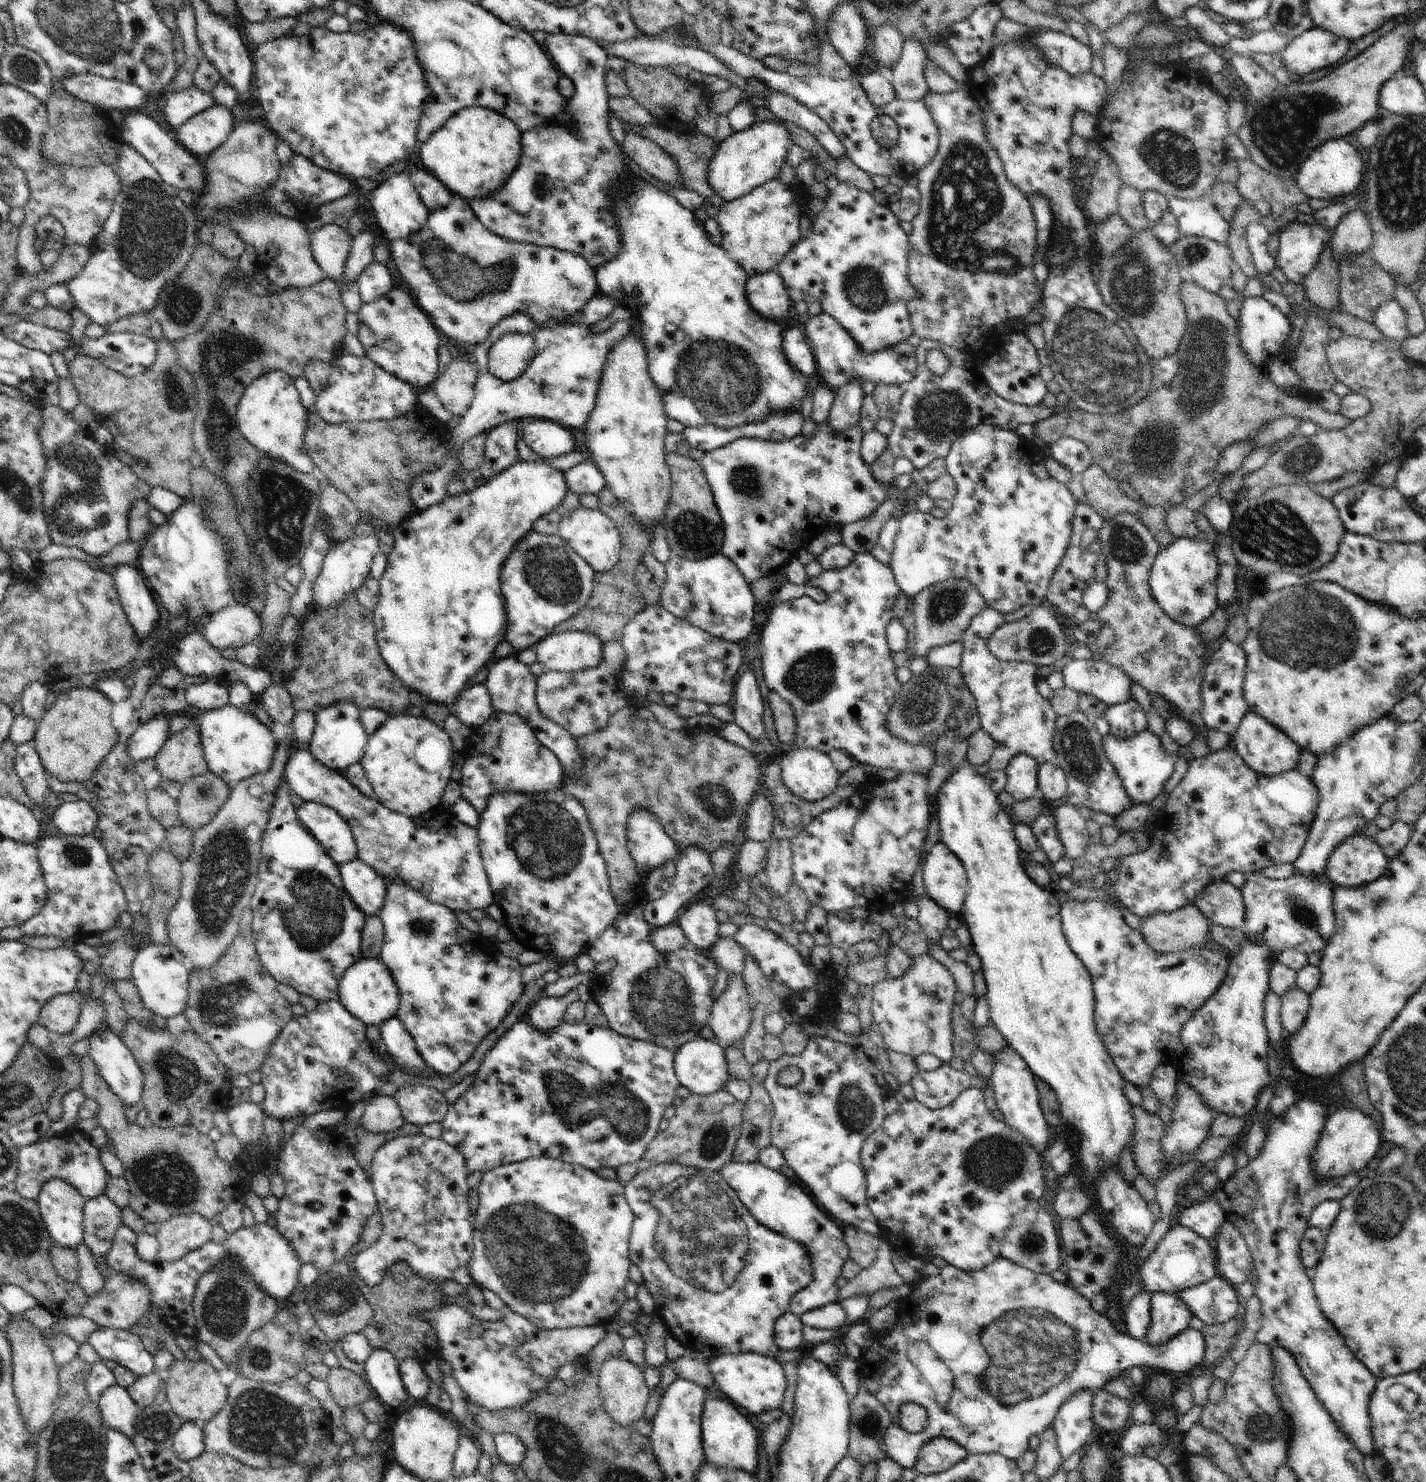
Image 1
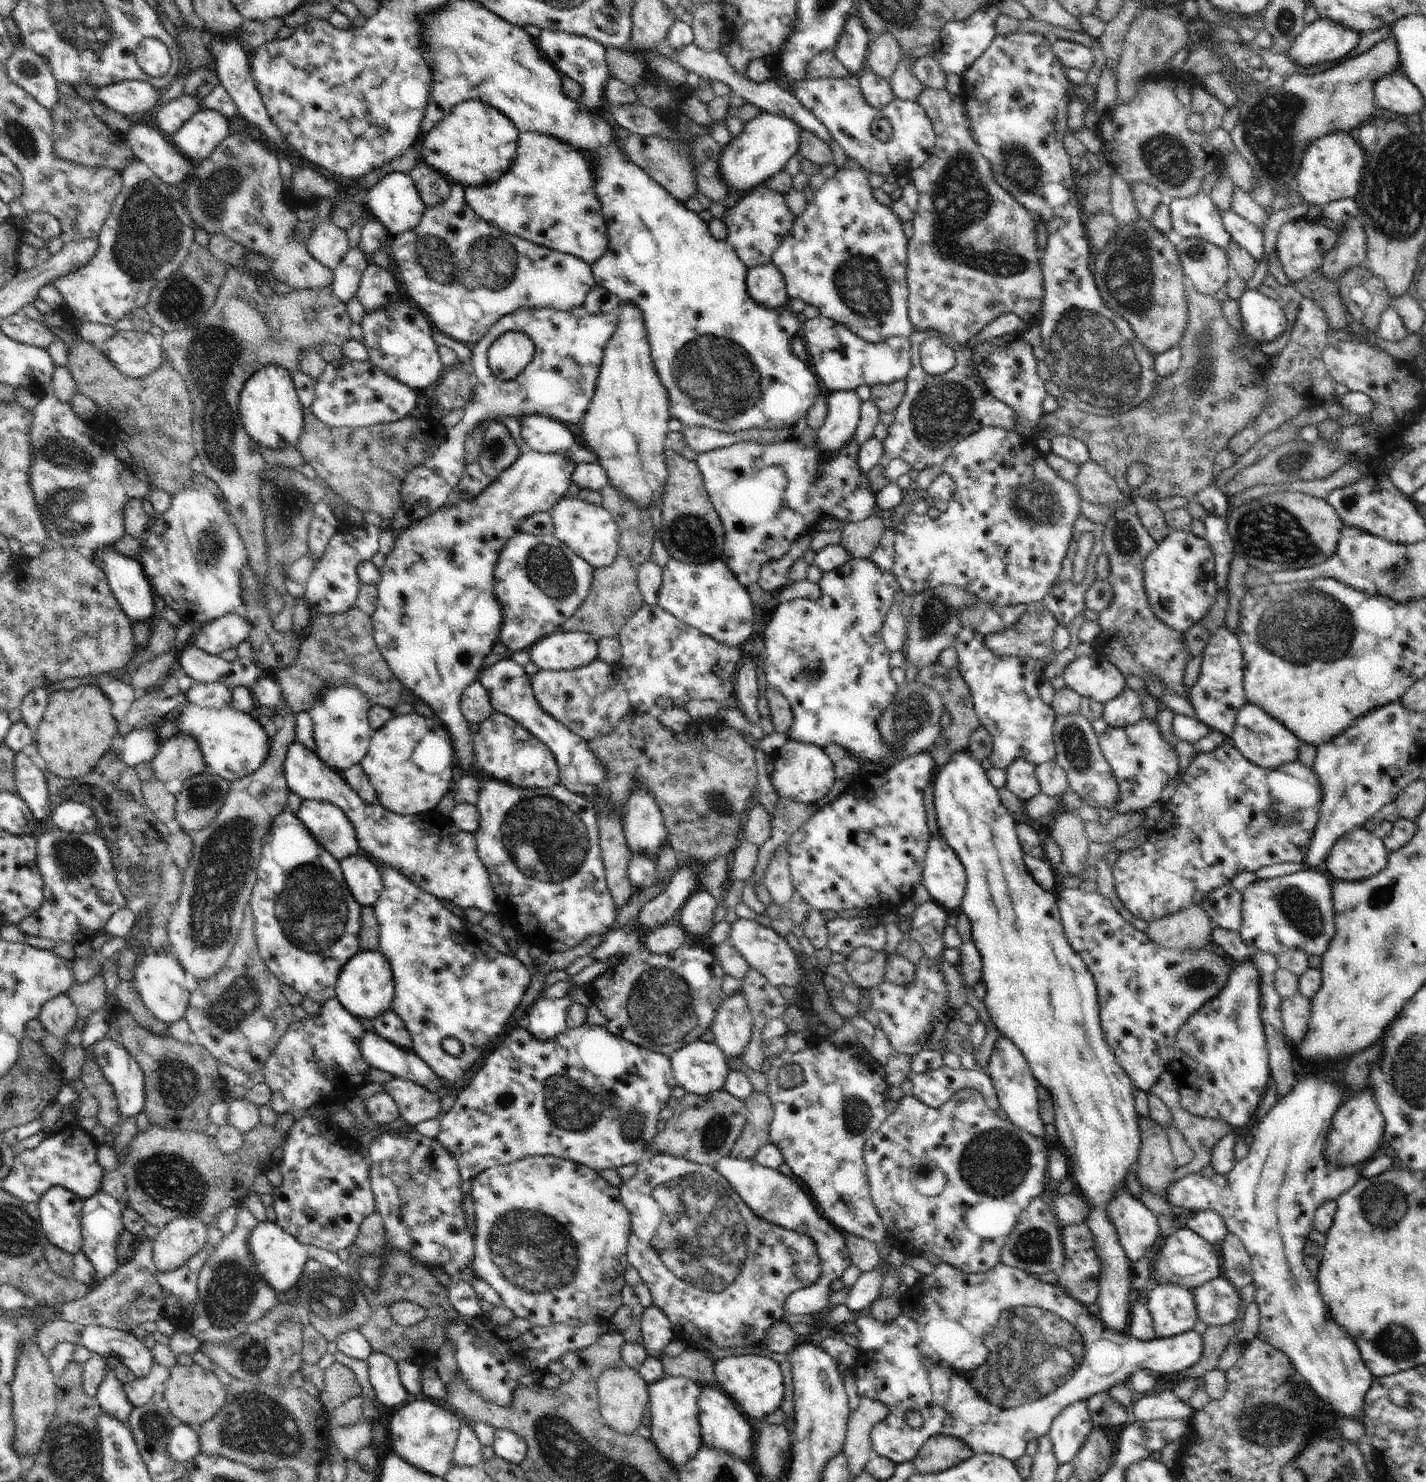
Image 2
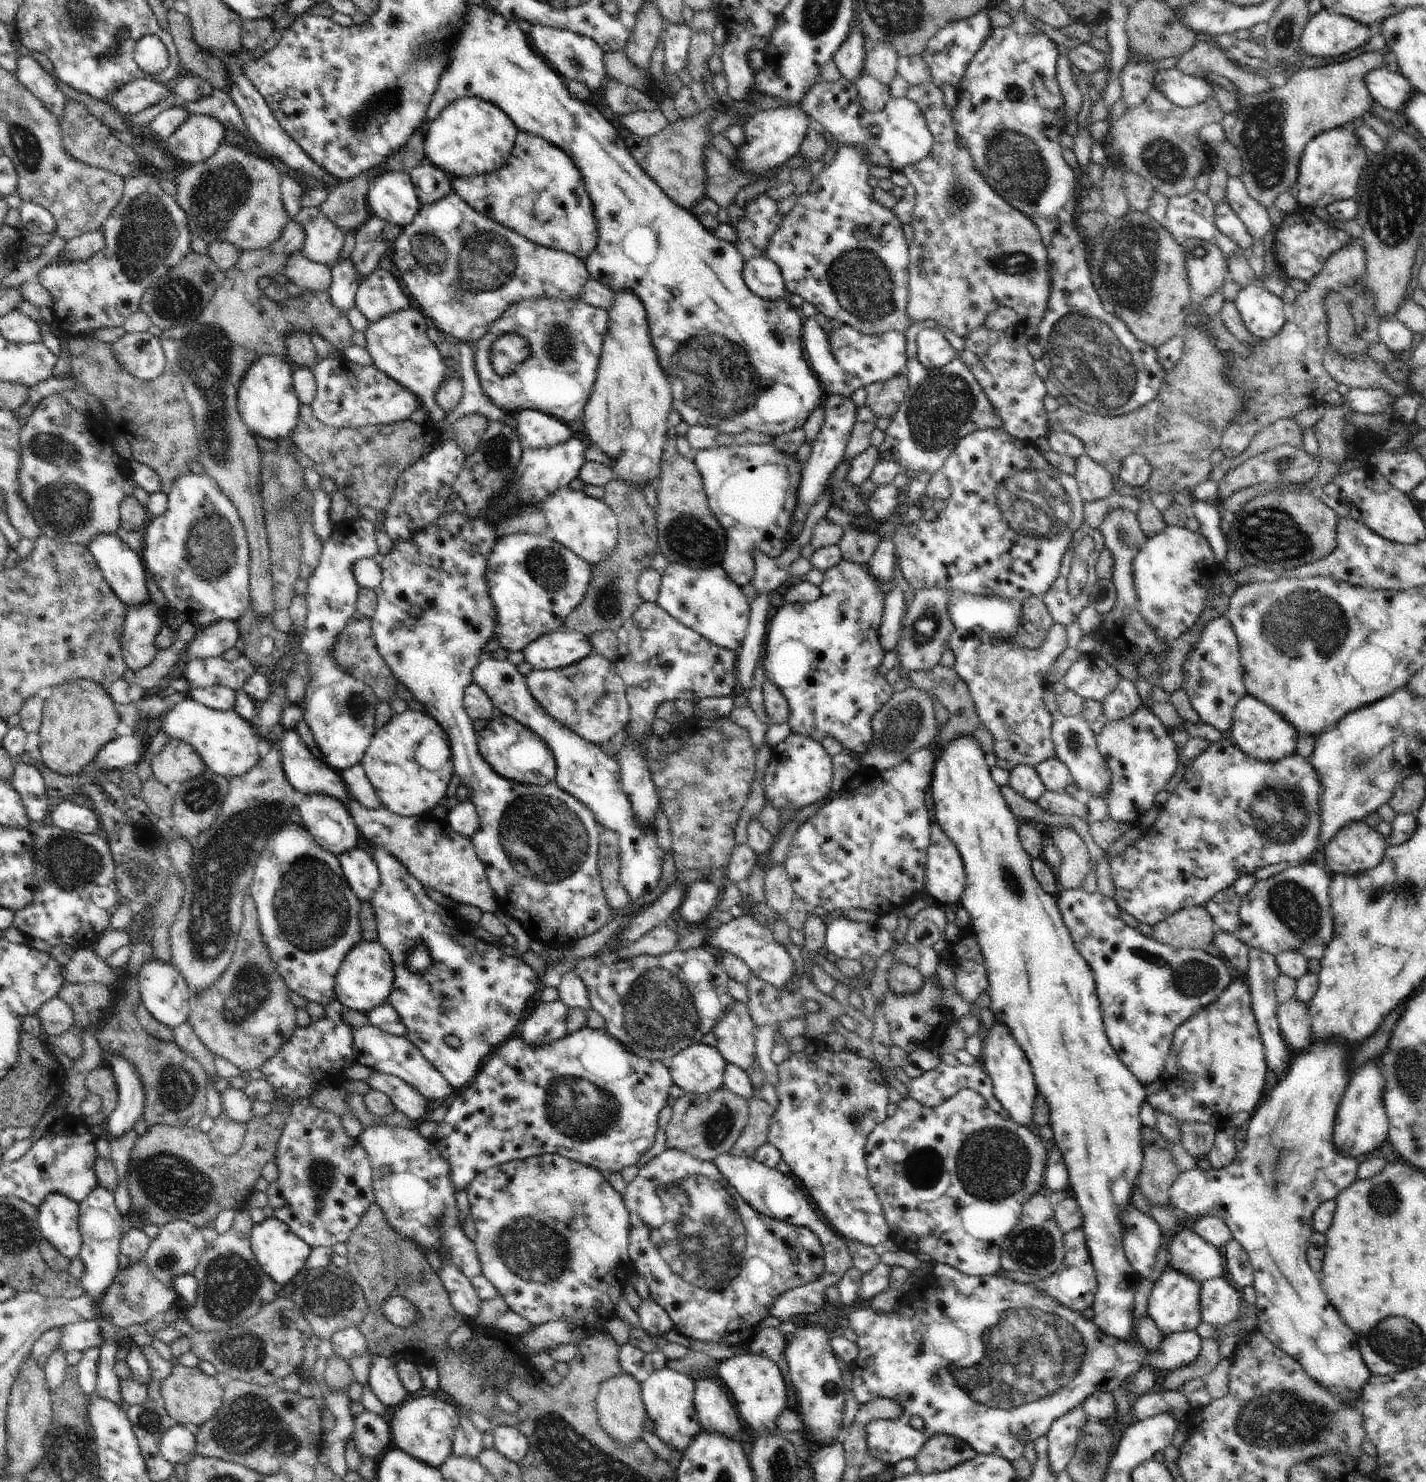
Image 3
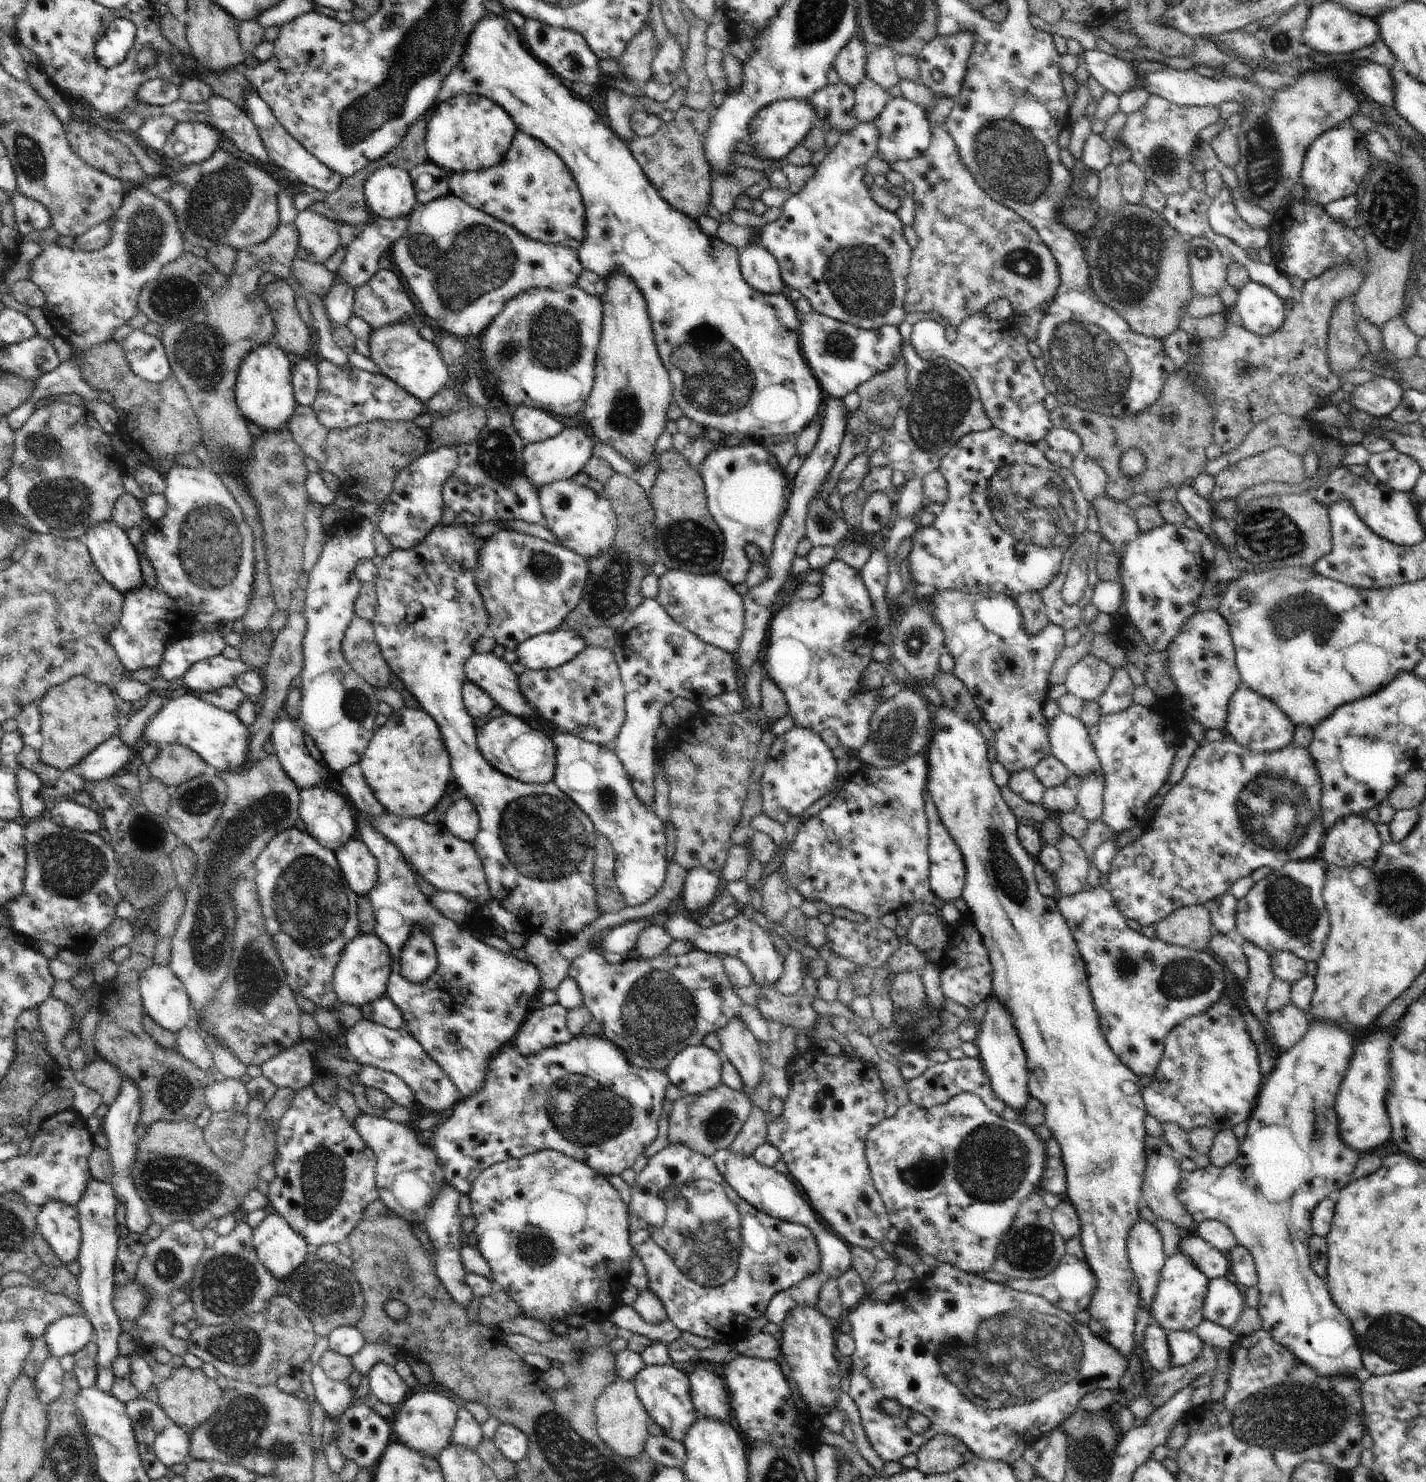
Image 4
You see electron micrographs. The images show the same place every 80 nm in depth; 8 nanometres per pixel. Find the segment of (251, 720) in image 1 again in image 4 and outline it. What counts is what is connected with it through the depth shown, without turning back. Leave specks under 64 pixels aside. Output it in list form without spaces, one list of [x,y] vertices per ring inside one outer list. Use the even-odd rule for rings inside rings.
[[[188,692],[185,696],[170,699],[156,714],[156,718],[146,726],[142,738],[147,746],[157,746],[158,750],[168,744],[190,748],[216,771],[236,773],[250,758],[248,730],[234,712],[217,708],[196,694]]]

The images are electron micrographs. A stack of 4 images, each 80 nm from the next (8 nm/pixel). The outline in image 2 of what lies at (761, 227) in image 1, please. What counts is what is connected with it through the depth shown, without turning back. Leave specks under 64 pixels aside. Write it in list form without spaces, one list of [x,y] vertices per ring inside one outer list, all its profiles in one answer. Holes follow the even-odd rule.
[[[758,188],[740,197],[734,208],[726,210],[721,220],[728,228],[725,242],[747,268],[756,268],[756,264],[771,264],[772,254],[780,246],[780,240],[790,234],[796,216],[790,212],[785,196],[771,189]]]

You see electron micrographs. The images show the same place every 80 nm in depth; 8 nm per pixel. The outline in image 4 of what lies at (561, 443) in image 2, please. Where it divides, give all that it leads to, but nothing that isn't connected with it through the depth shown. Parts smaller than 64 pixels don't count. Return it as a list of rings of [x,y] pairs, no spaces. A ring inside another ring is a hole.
[[[518,405],[511,411],[512,428],[522,438],[524,445],[554,438],[565,428],[554,416],[544,410]]]

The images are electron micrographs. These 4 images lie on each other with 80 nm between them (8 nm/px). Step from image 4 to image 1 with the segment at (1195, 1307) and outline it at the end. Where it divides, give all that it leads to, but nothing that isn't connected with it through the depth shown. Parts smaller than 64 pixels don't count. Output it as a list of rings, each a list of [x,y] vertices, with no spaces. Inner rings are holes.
[[[1154,1293],[1151,1296],[1150,1328],[1142,1341],[1155,1347],[1166,1344],[1188,1328],[1192,1317],[1179,1294]]]

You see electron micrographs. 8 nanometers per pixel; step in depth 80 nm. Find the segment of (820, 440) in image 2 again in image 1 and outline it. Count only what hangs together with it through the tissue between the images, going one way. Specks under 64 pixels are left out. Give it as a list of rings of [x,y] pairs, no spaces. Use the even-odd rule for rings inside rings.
[[[848,380],[835,390],[832,409],[828,416],[828,428],[832,432],[848,432],[859,425],[861,407],[865,398],[862,380]]]

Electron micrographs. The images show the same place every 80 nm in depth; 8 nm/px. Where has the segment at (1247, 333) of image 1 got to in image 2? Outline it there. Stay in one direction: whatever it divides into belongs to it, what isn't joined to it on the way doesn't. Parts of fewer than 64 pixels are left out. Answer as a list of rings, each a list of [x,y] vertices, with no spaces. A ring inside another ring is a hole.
[[[1246,289],[1238,300],[1244,334],[1256,343],[1274,342],[1288,330],[1284,304],[1258,290]]]

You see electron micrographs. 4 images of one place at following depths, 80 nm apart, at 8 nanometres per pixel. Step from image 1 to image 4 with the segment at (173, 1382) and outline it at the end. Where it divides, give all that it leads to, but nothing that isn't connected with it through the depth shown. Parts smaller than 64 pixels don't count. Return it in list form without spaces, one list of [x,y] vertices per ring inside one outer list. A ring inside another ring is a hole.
[[[185,1365],[174,1369],[168,1378],[159,1380],[157,1386],[160,1408],[173,1424],[189,1431],[205,1424],[216,1413],[223,1398],[223,1391],[214,1379],[208,1378],[201,1369],[194,1370]]]

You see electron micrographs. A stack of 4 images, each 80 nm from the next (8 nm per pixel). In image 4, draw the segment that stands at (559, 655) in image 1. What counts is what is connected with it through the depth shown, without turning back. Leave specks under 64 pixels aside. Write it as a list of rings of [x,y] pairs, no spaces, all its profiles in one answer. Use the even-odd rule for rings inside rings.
[[[565,627],[528,638],[515,649],[517,662],[532,671],[560,668],[586,648],[577,631]]]

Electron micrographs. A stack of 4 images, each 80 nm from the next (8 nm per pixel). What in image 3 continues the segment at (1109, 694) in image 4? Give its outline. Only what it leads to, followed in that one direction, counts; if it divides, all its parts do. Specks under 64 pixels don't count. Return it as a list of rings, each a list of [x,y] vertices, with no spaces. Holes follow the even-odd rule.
[[[1120,678],[1114,692],[1102,700],[1102,717],[1105,722],[1121,720],[1126,716],[1132,716],[1132,712],[1136,712],[1141,705],[1142,700],[1134,682],[1128,678]]]

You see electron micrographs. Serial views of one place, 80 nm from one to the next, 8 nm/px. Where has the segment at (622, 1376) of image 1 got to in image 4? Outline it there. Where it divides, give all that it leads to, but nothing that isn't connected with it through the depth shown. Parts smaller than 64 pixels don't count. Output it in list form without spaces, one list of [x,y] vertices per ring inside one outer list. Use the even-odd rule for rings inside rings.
[[[617,1378],[598,1395],[595,1402],[596,1426],[600,1438],[621,1457],[634,1458],[644,1451],[648,1434],[648,1413],[640,1402],[634,1381]]]

